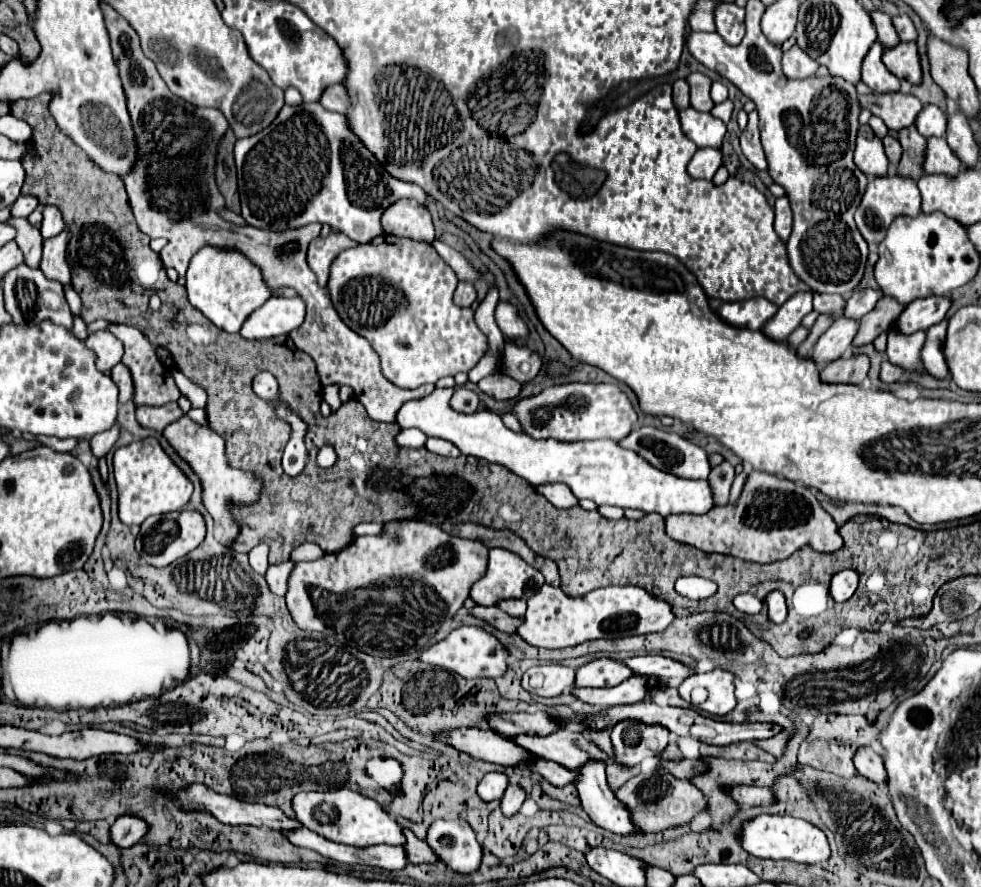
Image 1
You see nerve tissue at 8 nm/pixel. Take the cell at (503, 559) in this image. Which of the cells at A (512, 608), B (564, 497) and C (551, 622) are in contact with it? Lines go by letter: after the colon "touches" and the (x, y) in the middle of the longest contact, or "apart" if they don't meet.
A: touches (511, 598)
B: apart
C: touches (537, 592)

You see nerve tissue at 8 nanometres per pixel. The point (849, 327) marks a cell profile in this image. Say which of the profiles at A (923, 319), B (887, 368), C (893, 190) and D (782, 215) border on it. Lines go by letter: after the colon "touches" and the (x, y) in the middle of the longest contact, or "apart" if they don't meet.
A: apart
B: apart
C: apart
D: apart

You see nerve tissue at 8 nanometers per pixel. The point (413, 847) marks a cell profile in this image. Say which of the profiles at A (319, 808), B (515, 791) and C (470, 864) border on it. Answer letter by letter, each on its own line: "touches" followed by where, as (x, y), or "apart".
A: touches (404, 836)
B: apart
C: touches (433, 850)

